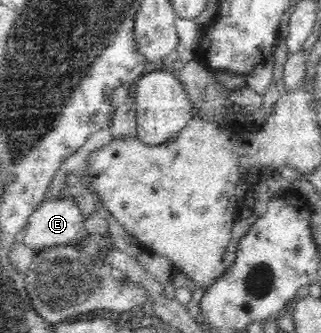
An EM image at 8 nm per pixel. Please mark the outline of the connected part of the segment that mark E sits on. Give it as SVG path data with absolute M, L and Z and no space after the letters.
M70 198L61 199L56 204L38 206L25 228L24 243L34 252L71 244L83 234L84 218Z

